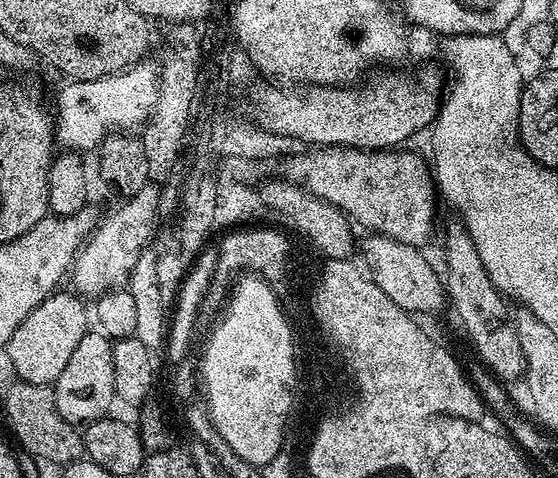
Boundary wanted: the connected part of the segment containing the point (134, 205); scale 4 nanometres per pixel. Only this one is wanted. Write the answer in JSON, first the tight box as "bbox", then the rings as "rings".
{"bbox":[70,183,161,299],"rings":[[[147,183],[141,191],[123,200],[112,215],[99,222],[92,237],[88,239],[78,251],[76,260],[70,271],[70,282],[81,296],[94,299],[111,289],[125,286],[130,279],[131,271],[138,261],[138,257],[147,250],[156,228],[152,221],[154,206],[161,203],[158,189],[152,189]]]}

